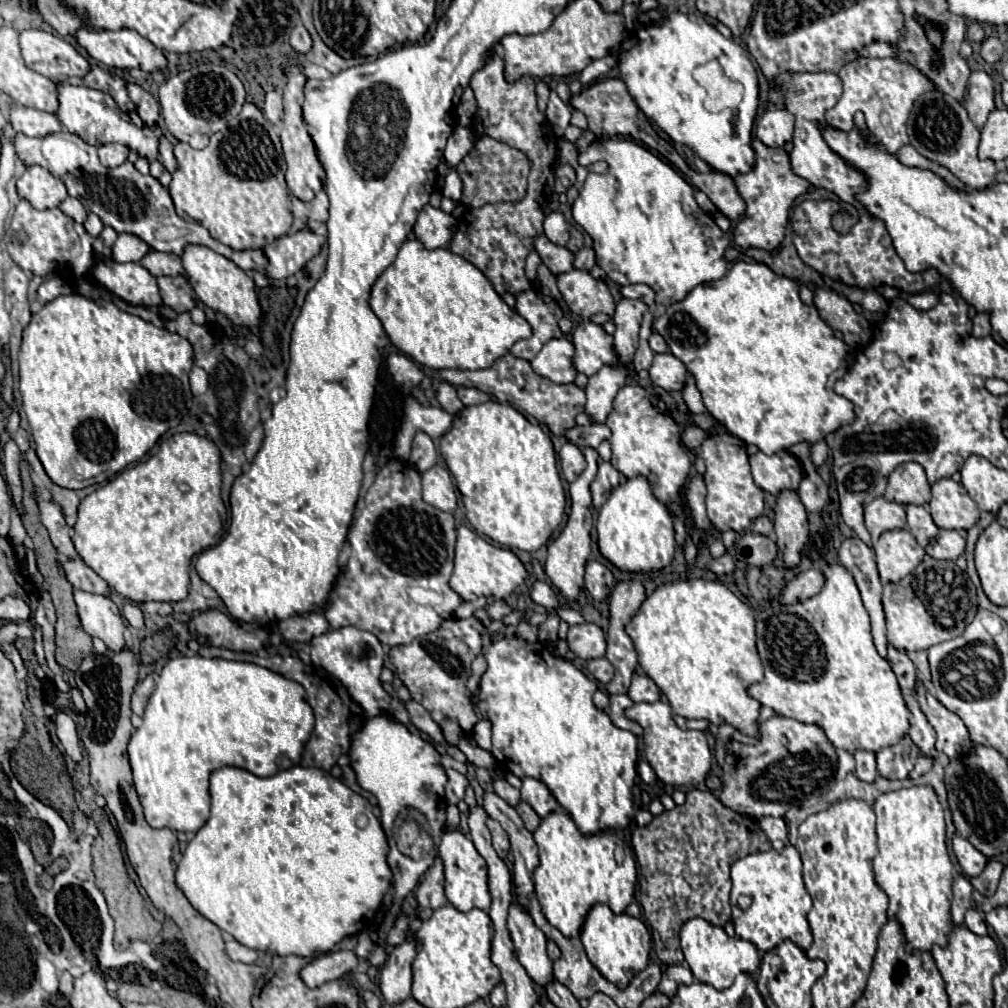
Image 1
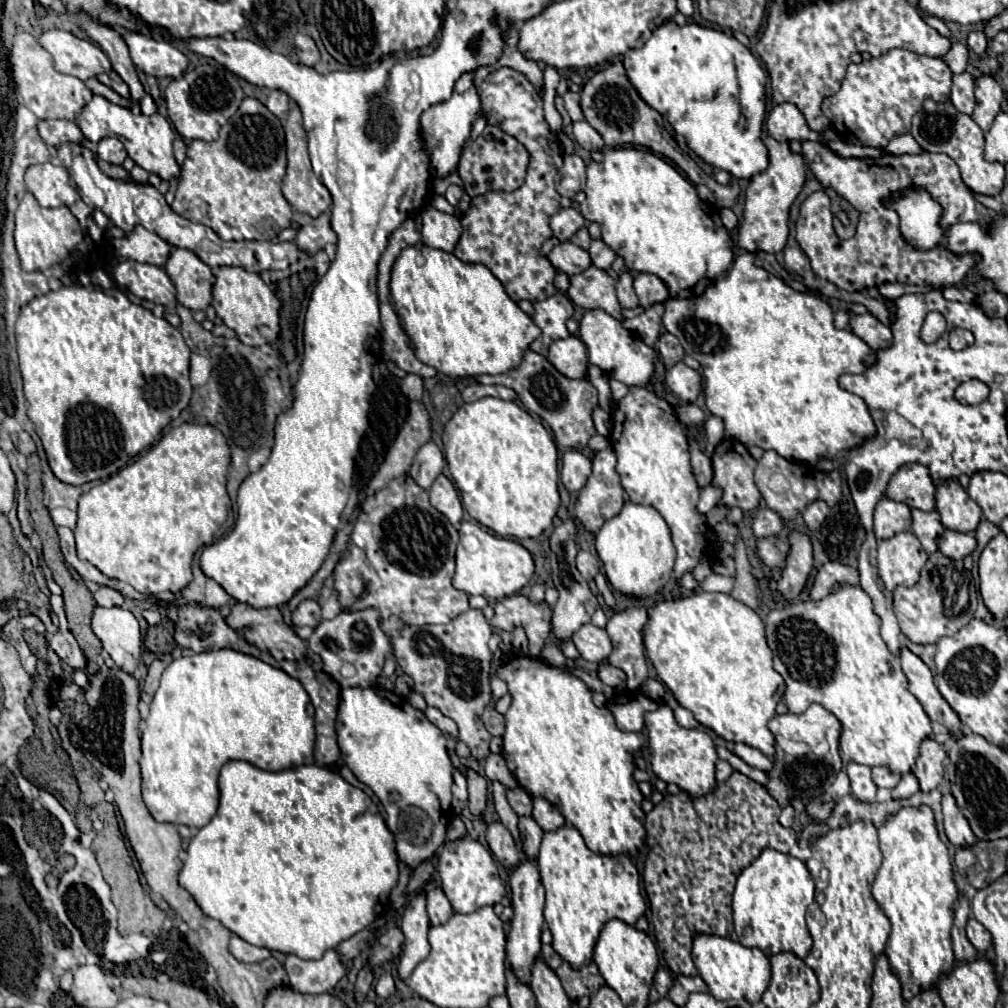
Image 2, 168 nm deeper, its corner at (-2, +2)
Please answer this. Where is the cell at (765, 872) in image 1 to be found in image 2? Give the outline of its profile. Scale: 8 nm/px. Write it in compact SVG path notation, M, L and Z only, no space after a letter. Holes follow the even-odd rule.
M766 849L746 867L736 881L732 894L733 923L744 947L758 947L766 957L790 951L804 959L812 949L812 937L806 927L806 909L814 901L814 879L800 859Z

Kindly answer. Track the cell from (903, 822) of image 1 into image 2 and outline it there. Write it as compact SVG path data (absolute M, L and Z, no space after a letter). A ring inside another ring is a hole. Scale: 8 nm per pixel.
M930 807L900 809L878 829L878 837L880 837L880 851L882 851L884 859L876 873L876 879L872 883L872 897L876 899L878 907L884 911L884 915L892 923L892 933L886 941L884 955L892 967L892 973L902 983L904 1001L910 1001L920 991L934 987L938 983L940 975L950 973L956 963L954 953L952 953L950 929L952 929L954 903L958 899L958 889L952 879L952 865L950 865L948 849L938 837L938 831L934 825L934 815L930 811Z

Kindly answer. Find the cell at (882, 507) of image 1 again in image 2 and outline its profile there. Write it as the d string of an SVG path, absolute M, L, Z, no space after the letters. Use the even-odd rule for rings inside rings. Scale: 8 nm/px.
M882 497L874 511L874 533L876 539L890 539L896 533L908 531L912 525L910 507L888 497Z

